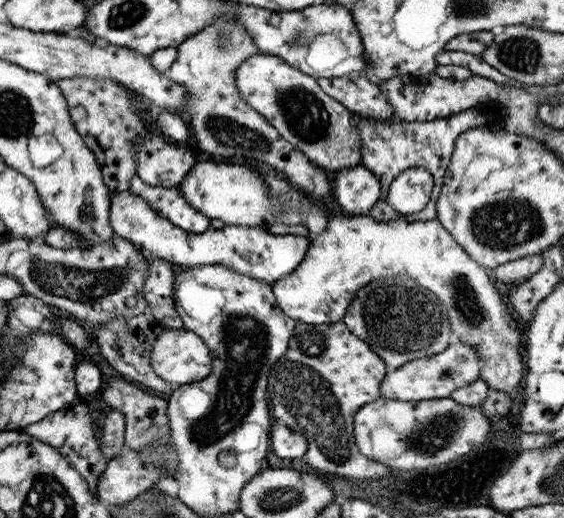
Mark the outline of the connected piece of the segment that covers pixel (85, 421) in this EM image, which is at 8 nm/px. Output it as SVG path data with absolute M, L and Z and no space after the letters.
M80 400L68 405L67 411L53 411L37 422L30 423L22 428L24 433L43 441L46 446L52 447L59 455L66 458L66 461L80 474L80 477L88 484L90 493L95 496L95 485L98 476L106 468L107 461L100 454L97 439L94 438L94 431L90 426L90 416L85 403Z

